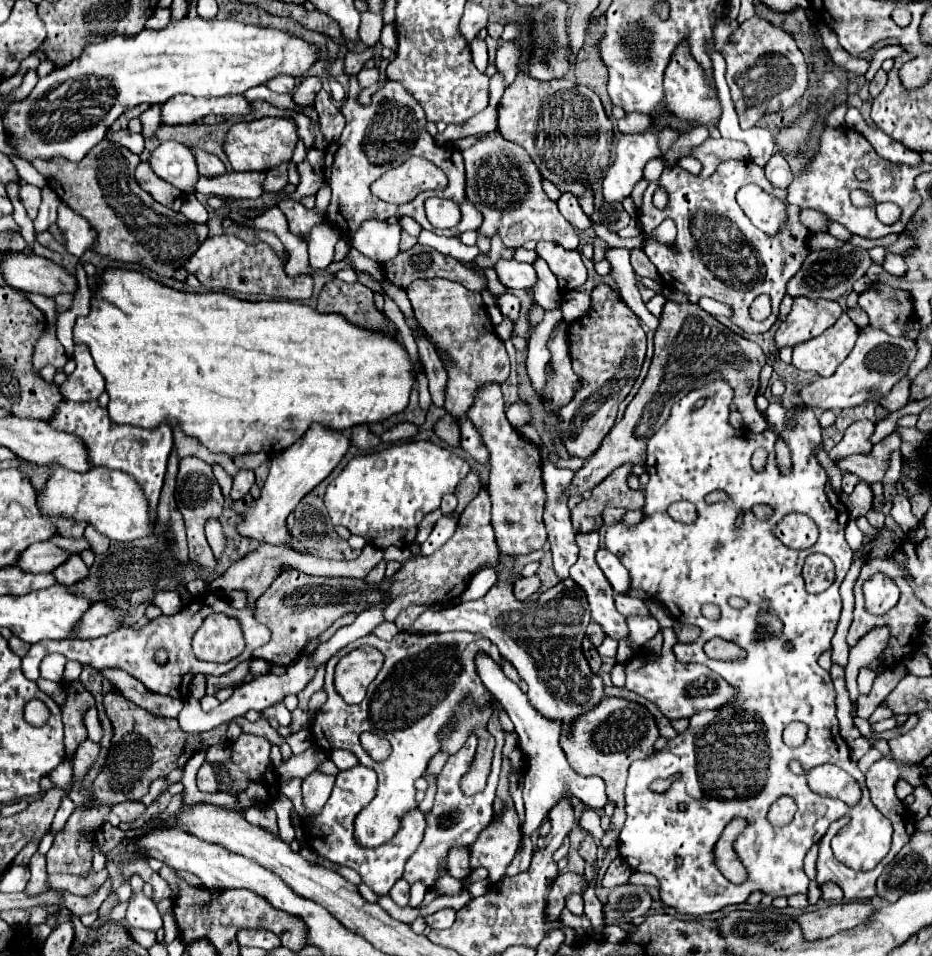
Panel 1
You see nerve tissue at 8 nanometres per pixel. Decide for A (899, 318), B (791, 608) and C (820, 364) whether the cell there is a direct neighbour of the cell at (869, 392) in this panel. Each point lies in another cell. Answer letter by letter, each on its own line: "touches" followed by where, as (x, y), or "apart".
A: touches (884, 331)
B: touches (808, 406)
C: touches (844, 359)

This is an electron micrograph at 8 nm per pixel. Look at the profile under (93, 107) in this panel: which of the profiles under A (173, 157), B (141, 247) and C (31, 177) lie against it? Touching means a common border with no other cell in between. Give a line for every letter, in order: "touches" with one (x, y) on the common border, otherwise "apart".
A: apart
B: touches (67, 158)
C: touches (23, 159)

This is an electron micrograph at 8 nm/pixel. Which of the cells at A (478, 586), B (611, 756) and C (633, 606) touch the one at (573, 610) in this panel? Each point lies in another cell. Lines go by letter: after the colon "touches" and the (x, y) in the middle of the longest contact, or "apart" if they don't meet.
A: touches (479, 598)
B: touches (579, 716)
C: apart

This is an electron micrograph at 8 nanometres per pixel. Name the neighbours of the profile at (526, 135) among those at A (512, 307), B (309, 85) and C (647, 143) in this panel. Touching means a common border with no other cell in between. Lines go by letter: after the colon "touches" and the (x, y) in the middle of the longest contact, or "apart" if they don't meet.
A: apart
B: apart
C: touches (614, 147)

